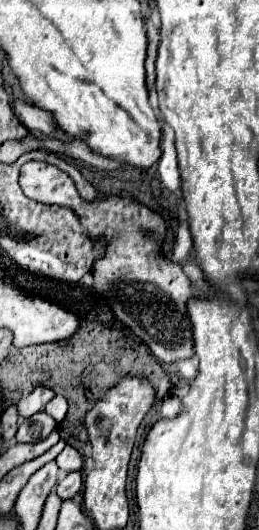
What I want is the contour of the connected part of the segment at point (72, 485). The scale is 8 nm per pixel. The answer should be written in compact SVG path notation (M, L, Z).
M72 471L68 473L56 487L56 493L60 495L60 499L70 499L74 497L78 491L82 489L82 473L80 471Z

